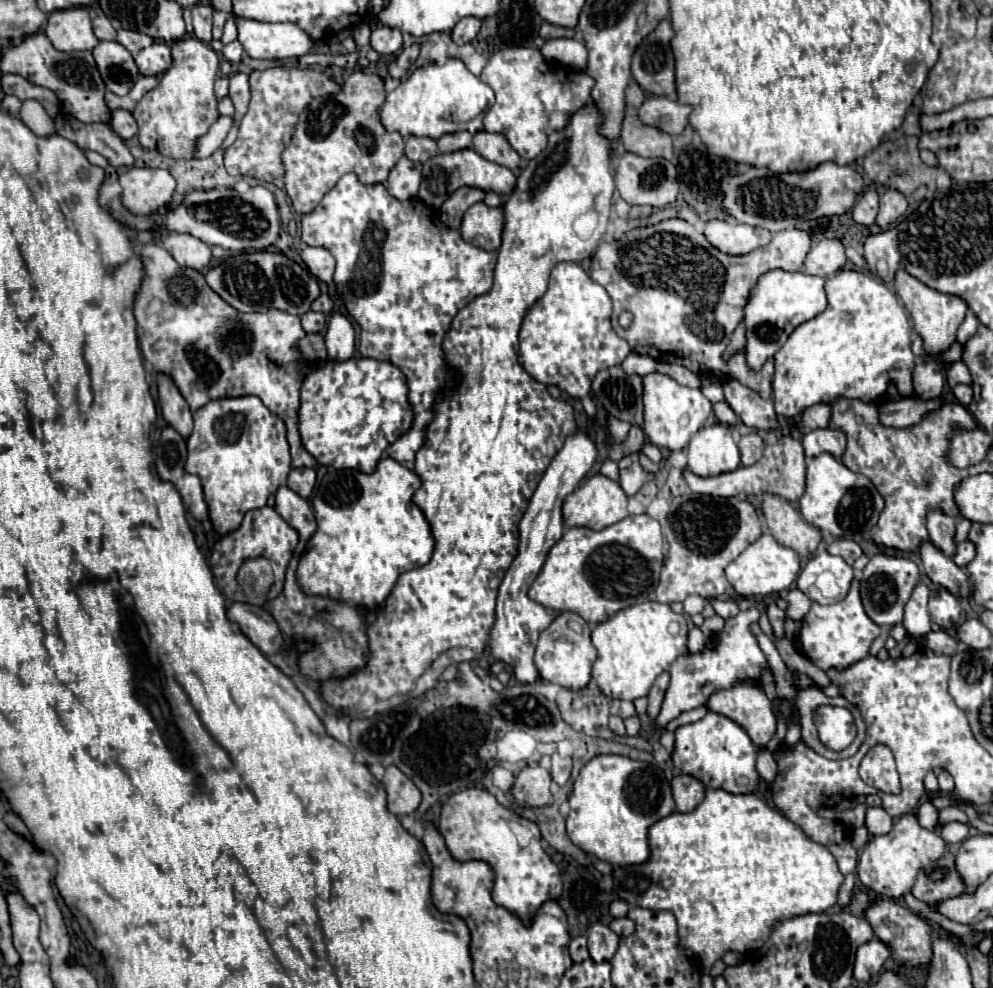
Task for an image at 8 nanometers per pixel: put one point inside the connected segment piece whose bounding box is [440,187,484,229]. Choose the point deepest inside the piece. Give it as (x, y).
(451, 213)

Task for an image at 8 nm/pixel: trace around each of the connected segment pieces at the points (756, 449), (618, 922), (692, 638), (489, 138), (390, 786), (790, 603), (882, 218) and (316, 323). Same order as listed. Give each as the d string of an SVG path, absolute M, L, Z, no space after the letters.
M748 433L748 435L740 437L738 447L740 447L740 455L742 455L742 465L754 465L762 457L766 443L762 441L762 437L758 433Z
M622 917L622 919L612 919L610 929L612 929L618 937L628 937L628 935L632 935L632 933L636 931L636 925L634 925L632 919Z
M692 627L688 633L688 653L700 653L706 647L706 637L698 627Z
M486 131L476 133L474 135L474 151L478 151L478 155L482 155L488 161L494 161L498 165L508 167L514 173L518 173L522 167L522 159L510 147L510 143L506 141L504 135L486 133Z
M386 767L386 775L382 779L382 785L388 793L388 811L394 815L410 815L418 809L422 795L398 767Z
M790 589L788 595L786 595L786 619L792 619L792 621L800 621L806 611L810 609L812 601L798 589Z
M888 189L882 197L880 197L880 211L876 217L876 225L886 229L890 223L894 223L908 207L908 201L904 199L904 195L896 189Z
M308 311L302 315L302 327L306 333L322 333L326 327L326 317L324 313L316 313L316 311Z

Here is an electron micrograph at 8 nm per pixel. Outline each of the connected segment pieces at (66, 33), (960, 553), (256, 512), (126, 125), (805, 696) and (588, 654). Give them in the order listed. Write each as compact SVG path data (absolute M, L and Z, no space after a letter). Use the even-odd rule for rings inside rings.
M84 7L50 13L44 33L58 51L86 51L100 43L92 31L90 17Z
M966 539L966 541L958 543L958 551L954 555L954 563L958 567L966 567L974 559L974 555L976 555L976 545L970 539Z
M272 507L252 509L252 511L248 511L244 515L244 521L242 521L242 525L236 531L232 531L232 533L224 535L220 541L216 541L216 545L212 549L212 555L210 555L210 569L214 573L216 583L224 589L226 597L230 601L242 601L242 589L240 589L240 585L236 581L238 569L248 559L266 557L272 563L272 567L274 567L274 585L268 591L268 597L274 599L282 591L284 573L286 573L288 561L290 561L296 545L298 545L298 531L294 527L290 527Z
M118 109L118 111L112 111L112 117L110 117L110 129L112 129L120 139L128 141L128 139L132 139L132 137L136 135L138 125L136 125L132 113Z
M812 685L812 687L806 687L806 689L796 689L796 697L792 701L780 699L780 709L776 711L776 715L784 717L788 725L798 723L800 729L802 729L802 743L808 745L808 747L812 747L816 753L822 753L828 759L846 759L846 757L852 757L858 751L858 747L862 745L864 733L866 733L866 727L864 727L860 711L852 703L848 703L844 697L828 697L828 695L824 695L818 685ZM822 705L846 707L852 713L852 717L854 717L858 735L842 751L830 751L818 739L818 731L816 731L816 725L814 725L814 711L818 707L822 707Z
M560 611L548 625L548 629L540 633L534 665L538 667L540 677L544 681L578 691L588 685L594 661L596 661L596 649L590 643L590 625L580 615L572 611Z

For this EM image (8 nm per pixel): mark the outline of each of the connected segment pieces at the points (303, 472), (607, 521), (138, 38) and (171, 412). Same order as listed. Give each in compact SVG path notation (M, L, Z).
M292 469L288 475L288 487L292 491L296 491L298 495L302 495L304 499L310 497L310 493L314 491L316 485L316 471L314 469Z
M592 475L586 479L574 493L570 493L564 499L562 515L564 515L564 525L566 527L590 527L590 529L604 529L608 525L614 525L628 517L628 495L622 491L618 481L612 481L604 475Z
M120 29L120 31L118 31L116 41L122 43L132 55L136 55L140 49L144 49L144 47L148 47L148 45L152 43L150 37L142 35L142 33L138 33L138 31L126 31L126 29Z
M158 373L158 391L160 409L166 423L186 439L192 431L192 411L168 373Z

